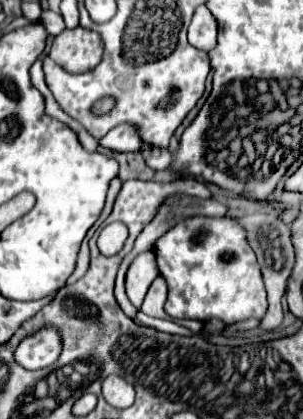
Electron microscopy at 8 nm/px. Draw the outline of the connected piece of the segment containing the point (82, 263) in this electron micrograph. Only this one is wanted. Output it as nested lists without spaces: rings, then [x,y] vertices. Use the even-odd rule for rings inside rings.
[[[89,231],[89,235],[85,237],[85,241],[81,245],[79,259],[77,259],[77,267],[75,267],[73,275],[67,279],[67,285],[73,285],[75,281],[79,281],[87,273],[87,269],[89,269],[89,263],[91,263],[91,257],[89,257],[89,239],[91,239],[91,235],[93,235],[93,231]]]

